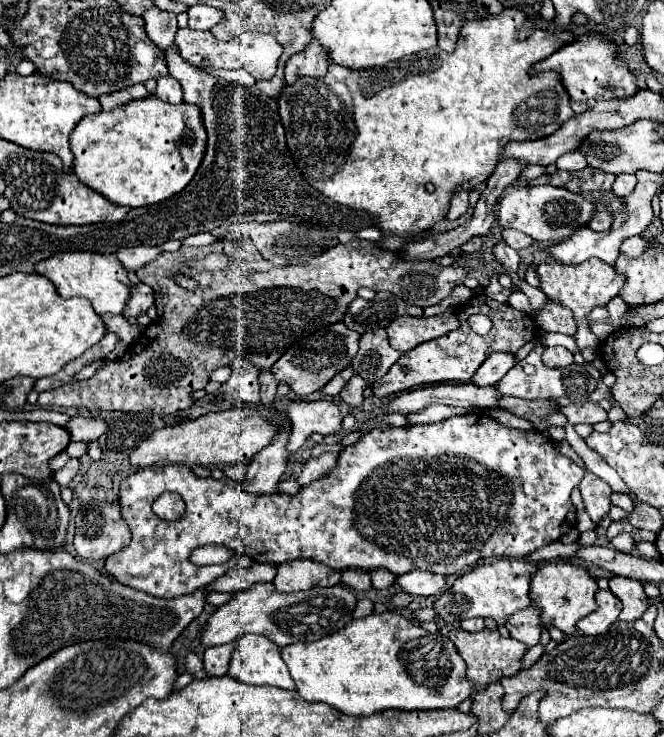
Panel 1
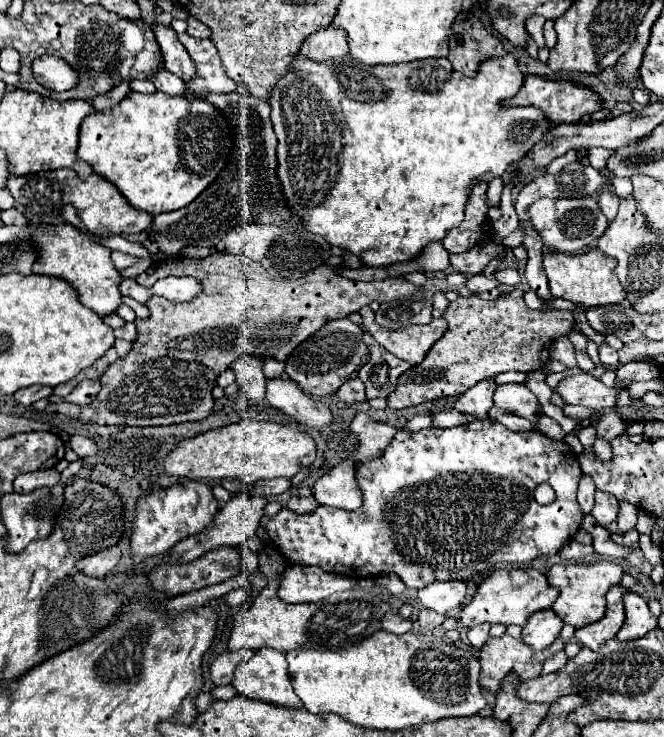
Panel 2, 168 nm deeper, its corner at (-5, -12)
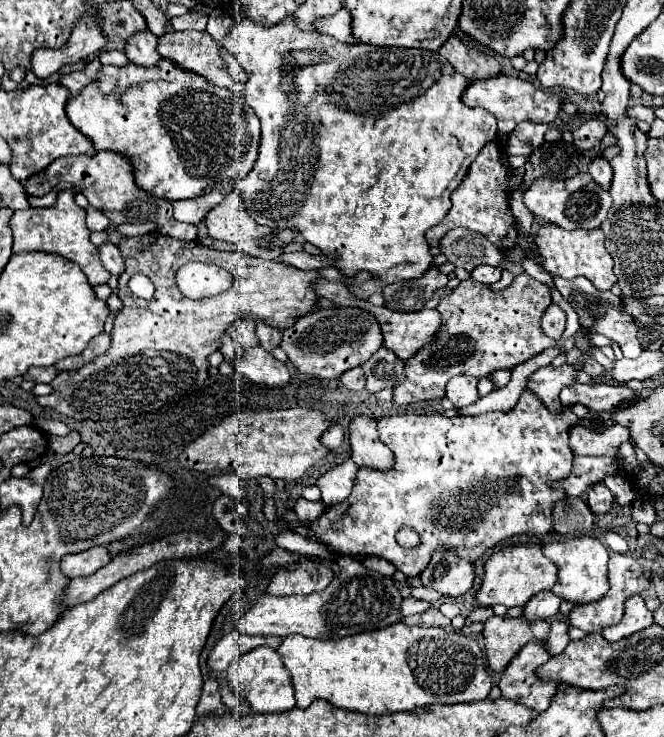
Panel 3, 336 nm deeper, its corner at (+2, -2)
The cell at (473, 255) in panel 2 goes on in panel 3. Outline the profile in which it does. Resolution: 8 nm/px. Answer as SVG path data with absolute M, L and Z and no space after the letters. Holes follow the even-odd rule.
M465 228L451 230L441 240L439 248L453 266L461 266L469 272L479 264L501 264L505 260L503 250L495 248L493 242L489 242L481 234Z

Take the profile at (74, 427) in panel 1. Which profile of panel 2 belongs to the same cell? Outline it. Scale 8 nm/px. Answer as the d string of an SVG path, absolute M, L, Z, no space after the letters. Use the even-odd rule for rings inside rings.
M72 436L70 438L70 448L74 450L76 456L86 458L86 456L94 456L98 452L98 446L94 440L86 438L86 436Z

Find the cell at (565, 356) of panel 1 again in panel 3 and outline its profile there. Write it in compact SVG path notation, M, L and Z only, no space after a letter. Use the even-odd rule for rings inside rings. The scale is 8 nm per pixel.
M557 304L549 306L549 310L545 312L545 316L541 320L541 328L545 330L545 334L549 338L559 340L563 336L563 332L565 332L565 312Z

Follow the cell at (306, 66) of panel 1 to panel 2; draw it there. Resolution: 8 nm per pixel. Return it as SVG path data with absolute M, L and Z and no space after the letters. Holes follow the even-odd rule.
M330 24L328 28L322 28L320 32L314 32L306 38L306 42L300 48L302 56L308 56L316 62L324 62L330 58L340 58L348 54L348 40L346 32L342 28L336 28Z

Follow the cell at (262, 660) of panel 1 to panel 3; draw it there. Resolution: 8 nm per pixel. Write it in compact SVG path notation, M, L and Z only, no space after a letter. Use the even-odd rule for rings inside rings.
M259 646L255 650L243 654L239 660L235 660L229 666L227 676L229 676L231 686L245 696L245 700L249 702L253 712L265 714L265 712L285 712L285 710L295 708L295 698L293 698L293 686L291 686L289 672L285 670L277 650L273 650L269 646Z

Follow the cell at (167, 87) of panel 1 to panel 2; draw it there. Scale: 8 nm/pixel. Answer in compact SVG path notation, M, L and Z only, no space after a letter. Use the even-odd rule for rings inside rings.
M160 68L160 72L156 72L156 76L152 76L152 84L166 94L186 94L184 88L184 80L180 80L178 76L172 76L172 72L168 72L166 68Z

